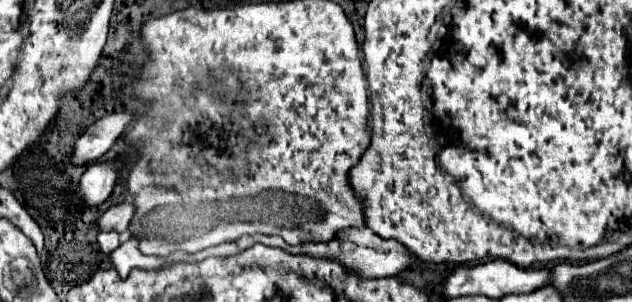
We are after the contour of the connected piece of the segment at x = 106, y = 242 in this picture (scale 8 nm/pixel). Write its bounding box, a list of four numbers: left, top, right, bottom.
[97,232,121,254]

